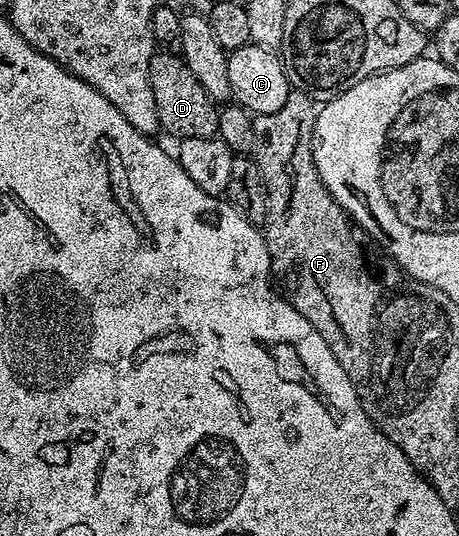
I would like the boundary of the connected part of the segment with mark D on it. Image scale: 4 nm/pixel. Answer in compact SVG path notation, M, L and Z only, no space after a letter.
M157 52L149 62L149 79L151 80L151 96L155 96L155 112L159 112L159 124L164 133L174 134L174 139L182 138L215 138L219 128L218 107L203 92L203 84L195 80L191 68L176 53Z

